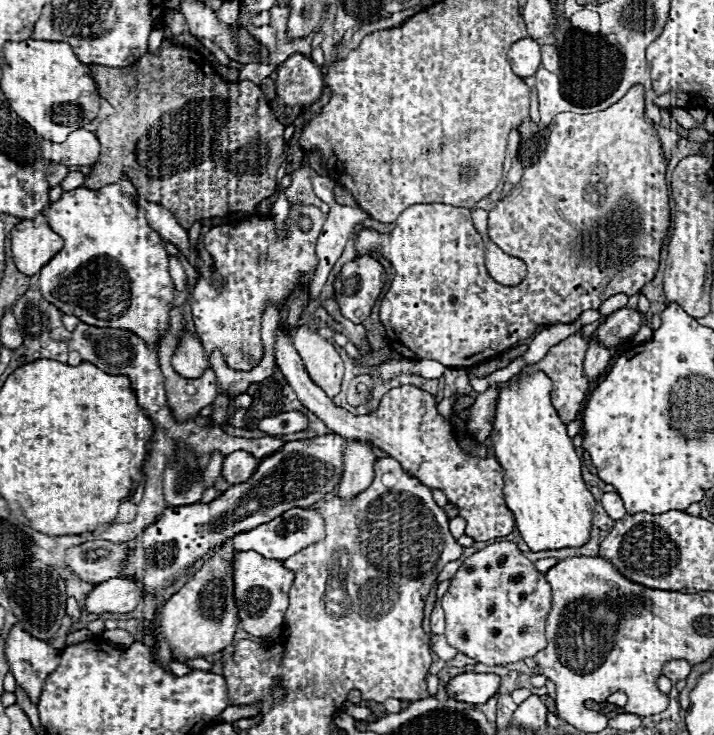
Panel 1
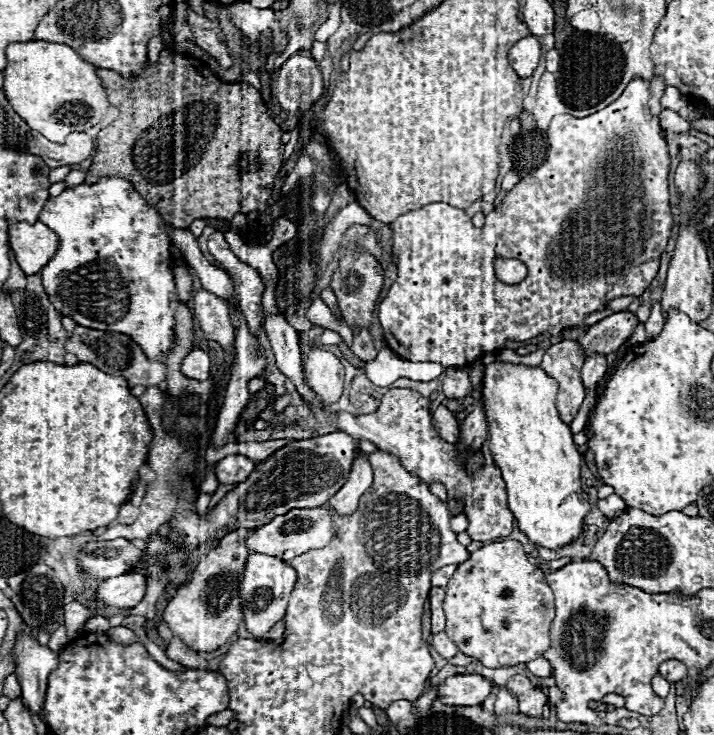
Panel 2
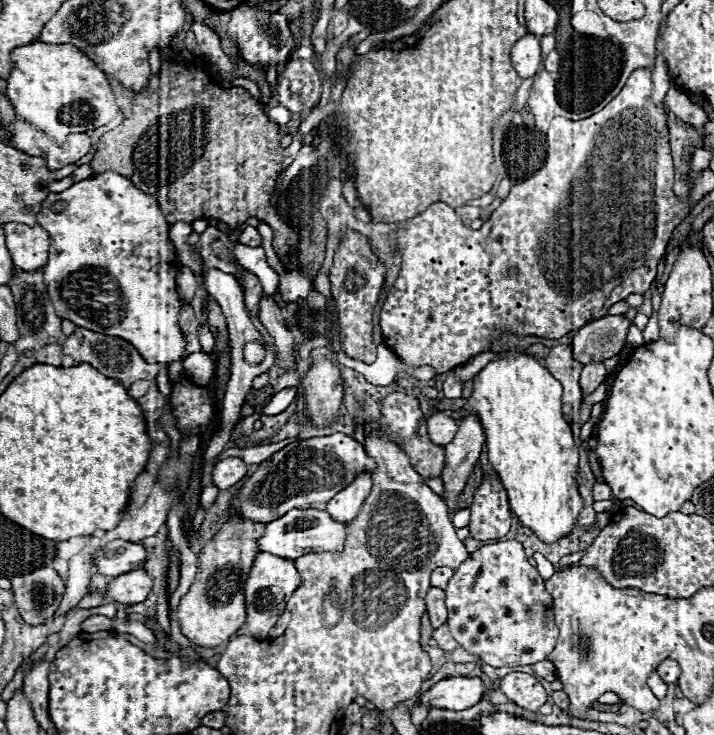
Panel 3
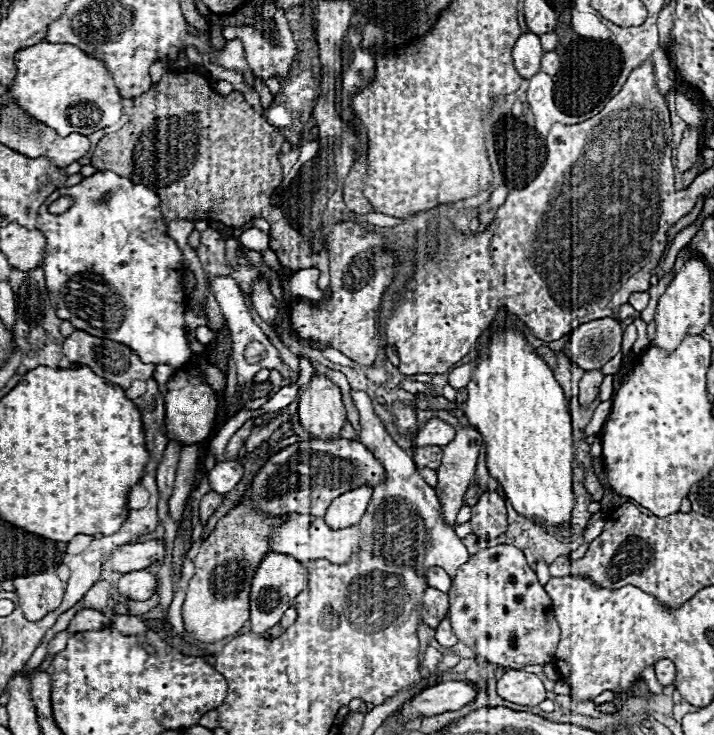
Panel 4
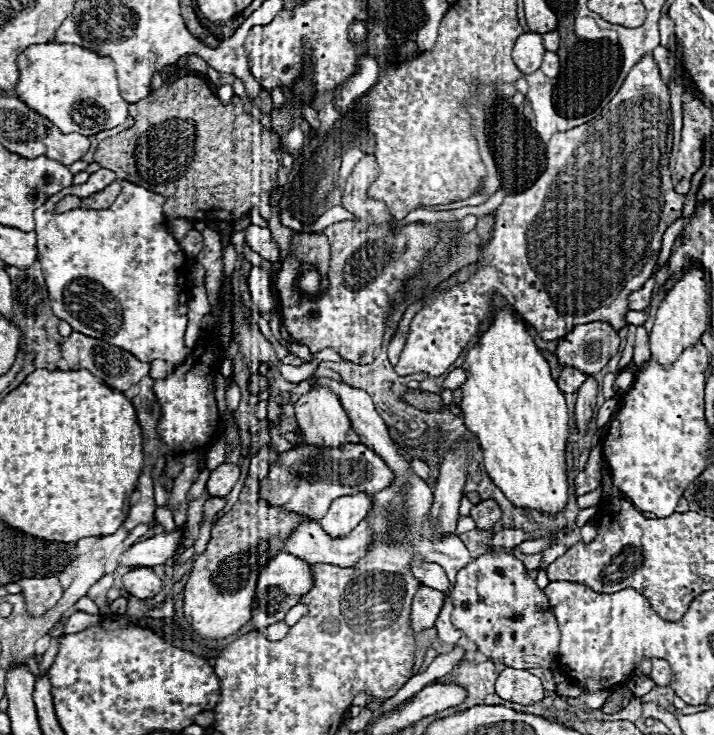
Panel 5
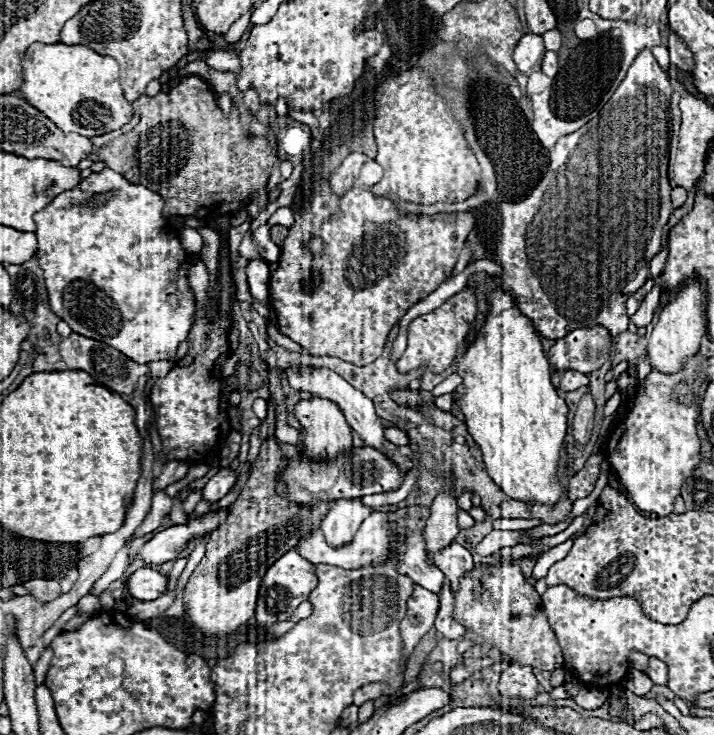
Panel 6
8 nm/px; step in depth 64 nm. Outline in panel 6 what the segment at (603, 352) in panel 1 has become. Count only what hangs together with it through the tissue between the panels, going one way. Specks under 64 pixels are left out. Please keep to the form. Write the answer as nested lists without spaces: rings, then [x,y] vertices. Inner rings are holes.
[[[586,390],[580,398],[580,404],[576,408],[576,416],[572,420],[572,434],[576,438],[576,444],[586,444],[594,426],[594,398],[592,392]]]

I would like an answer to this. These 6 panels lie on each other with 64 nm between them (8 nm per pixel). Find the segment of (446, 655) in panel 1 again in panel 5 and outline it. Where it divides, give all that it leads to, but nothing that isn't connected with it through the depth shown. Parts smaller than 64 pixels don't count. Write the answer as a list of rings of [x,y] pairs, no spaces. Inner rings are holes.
[[[446,598],[446,604],[444,604],[444,608],[442,608],[442,612],[440,612],[438,620],[436,620],[436,630],[438,630],[440,642],[454,646],[462,634],[452,626],[450,612],[452,612],[452,604],[450,604],[450,598]]]

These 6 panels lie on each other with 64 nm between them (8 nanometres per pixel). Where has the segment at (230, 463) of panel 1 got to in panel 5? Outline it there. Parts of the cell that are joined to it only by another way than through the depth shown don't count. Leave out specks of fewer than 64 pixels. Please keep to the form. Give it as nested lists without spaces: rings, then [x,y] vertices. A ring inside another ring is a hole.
[[[220,464],[218,468],[214,468],[210,472],[210,478],[208,478],[208,484],[206,484],[206,490],[210,496],[220,496],[224,498],[226,494],[230,494],[230,490],[234,488],[234,484],[238,482],[240,478],[240,468],[236,464]]]

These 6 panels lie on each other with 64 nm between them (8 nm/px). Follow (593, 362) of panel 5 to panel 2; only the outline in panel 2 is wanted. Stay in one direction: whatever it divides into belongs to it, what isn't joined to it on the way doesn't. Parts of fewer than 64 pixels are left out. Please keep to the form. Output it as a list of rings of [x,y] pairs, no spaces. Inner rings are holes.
[[[628,310],[614,312],[604,320],[596,322],[594,326],[590,326],[588,332],[580,334],[578,342],[584,348],[586,356],[594,352],[610,354],[610,352],[616,352],[630,338],[636,326],[638,326],[638,318],[632,312]]]

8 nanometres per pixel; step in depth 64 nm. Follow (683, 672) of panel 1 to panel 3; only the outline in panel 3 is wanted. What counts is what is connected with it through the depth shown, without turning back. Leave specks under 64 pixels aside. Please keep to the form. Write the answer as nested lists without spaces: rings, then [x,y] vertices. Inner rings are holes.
[[[664,660],[664,662],[658,666],[656,672],[660,674],[660,678],[662,678],[666,684],[674,684],[674,682],[680,678],[680,674],[682,674],[682,670],[680,670],[680,666],[678,666],[676,660]]]

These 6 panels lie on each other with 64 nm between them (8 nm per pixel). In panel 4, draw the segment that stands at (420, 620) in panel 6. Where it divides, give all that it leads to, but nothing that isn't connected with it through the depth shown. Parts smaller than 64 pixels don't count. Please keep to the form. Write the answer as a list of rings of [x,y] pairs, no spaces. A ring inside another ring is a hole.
[[[428,588],[422,596],[422,612],[420,620],[424,620],[428,626],[436,628],[442,618],[448,612],[448,596],[436,588]]]

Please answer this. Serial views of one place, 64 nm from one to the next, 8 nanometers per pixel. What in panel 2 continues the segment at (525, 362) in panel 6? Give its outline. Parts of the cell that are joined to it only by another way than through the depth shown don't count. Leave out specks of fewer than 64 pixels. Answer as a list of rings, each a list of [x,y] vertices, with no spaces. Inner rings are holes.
[[[494,362],[486,366],[482,398],[488,414],[488,434],[490,452],[496,466],[502,470],[506,482],[508,508],[514,512],[518,528],[526,538],[550,550],[558,550],[580,538],[584,530],[584,518],[590,512],[590,502],[580,482],[580,454],[572,442],[570,426],[564,424],[556,410],[558,382],[550,378],[540,366],[522,366],[508,362]]]

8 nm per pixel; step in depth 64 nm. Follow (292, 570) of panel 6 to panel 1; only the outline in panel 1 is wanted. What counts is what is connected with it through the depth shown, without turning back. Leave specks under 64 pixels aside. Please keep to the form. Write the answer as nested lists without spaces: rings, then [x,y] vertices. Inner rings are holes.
[[[248,550],[234,554],[232,576],[234,576],[234,598],[244,630],[250,636],[258,638],[270,636],[284,622],[284,614],[288,608],[288,590],[292,586],[294,574],[286,570],[280,560],[270,560],[258,552]]]

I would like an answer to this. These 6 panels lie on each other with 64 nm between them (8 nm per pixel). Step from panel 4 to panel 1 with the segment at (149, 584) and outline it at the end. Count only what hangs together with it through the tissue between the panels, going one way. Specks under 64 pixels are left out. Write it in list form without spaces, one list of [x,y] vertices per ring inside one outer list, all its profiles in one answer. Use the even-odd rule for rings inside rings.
[[[110,578],[108,582],[100,582],[86,596],[84,610],[92,614],[124,614],[132,612],[142,600],[142,588],[134,580],[128,578]]]

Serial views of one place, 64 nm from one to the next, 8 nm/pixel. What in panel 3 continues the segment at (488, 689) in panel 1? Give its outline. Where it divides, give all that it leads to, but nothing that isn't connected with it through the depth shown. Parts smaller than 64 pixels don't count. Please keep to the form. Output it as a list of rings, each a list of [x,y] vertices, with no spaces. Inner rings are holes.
[[[446,678],[436,682],[428,692],[420,696],[420,702],[426,702],[430,708],[448,708],[448,710],[464,710],[480,702],[486,694],[486,686],[480,678]]]

